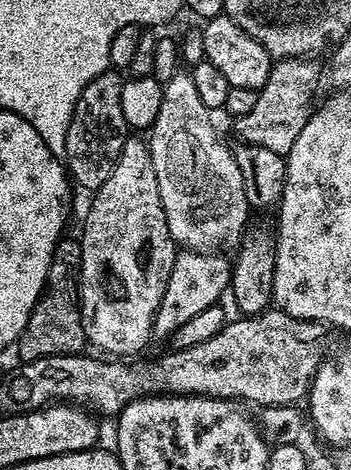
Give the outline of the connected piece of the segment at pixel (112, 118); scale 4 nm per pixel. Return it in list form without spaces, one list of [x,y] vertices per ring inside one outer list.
[[[118,72],[102,73],[87,84],[85,91],[81,91],[71,116],[69,131],[65,135],[65,168],[70,180],[88,191],[101,188],[105,179],[113,175],[113,167],[121,155],[123,144],[129,139],[129,126],[125,123],[125,114],[121,111],[123,83],[124,78]]]

